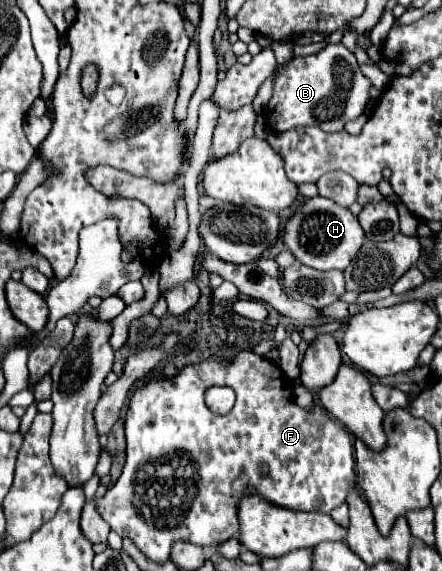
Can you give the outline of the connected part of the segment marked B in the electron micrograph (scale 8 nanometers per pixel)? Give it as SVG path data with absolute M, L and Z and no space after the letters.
M327 45L319 53L293 57L279 67L265 117L273 131L317 125L325 133L337 133L345 129L345 123L365 113L371 101L371 89L373 83L361 73L353 53L345 45Z

